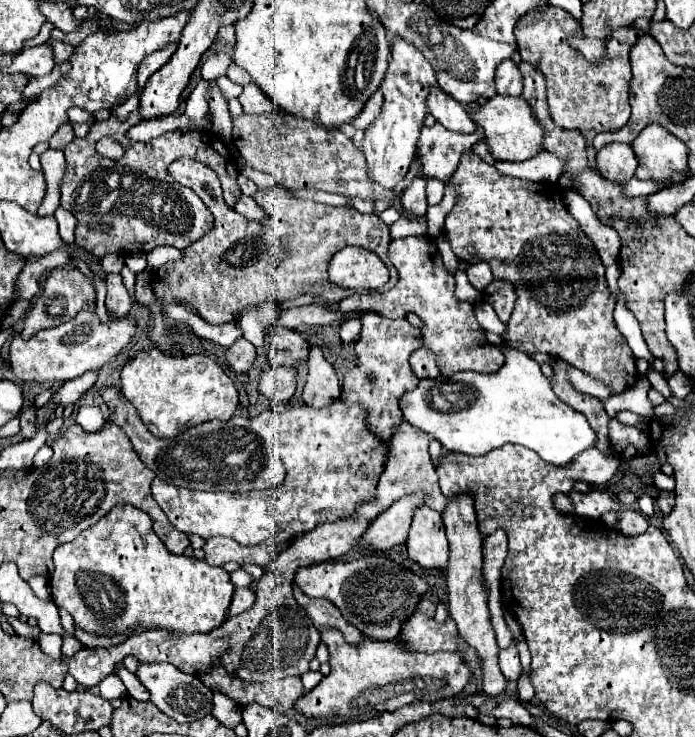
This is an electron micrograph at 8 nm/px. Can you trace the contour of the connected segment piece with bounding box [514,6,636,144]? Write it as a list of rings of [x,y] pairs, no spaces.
[[[544,6],[524,14],[514,28],[520,58],[546,76],[548,108],[554,124],[560,128],[578,130],[590,144],[596,134],[620,130],[630,118],[628,52],[636,44],[636,32],[632,28],[618,28],[608,40],[608,54],[600,64],[588,64],[582,56],[576,56],[576,52],[568,48],[566,36],[578,32],[578,20],[556,6]]]

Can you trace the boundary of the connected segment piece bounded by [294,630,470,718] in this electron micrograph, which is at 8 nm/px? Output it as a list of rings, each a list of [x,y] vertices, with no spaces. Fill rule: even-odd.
[[[324,630],[322,642],[330,652],[332,672],[322,678],[322,684],[300,696],[294,708],[308,718],[326,716],[364,716],[374,708],[374,714],[392,712],[414,700],[436,702],[458,694],[470,680],[470,670],[458,652],[412,654],[400,642],[364,640],[364,646],[350,646],[338,630]]]

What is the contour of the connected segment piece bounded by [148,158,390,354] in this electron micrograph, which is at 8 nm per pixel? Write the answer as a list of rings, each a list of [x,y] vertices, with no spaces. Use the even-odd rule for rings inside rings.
[[[178,158],[168,166],[168,174],[182,186],[192,188],[214,214],[216,222],[206,236],[182,250],[178,262],[168,262],[152,272],[150,288],[160,302],[148,304],[152,312],[148,338],[164,354],[174,352],[176,340],[172,332],[168,332],[162,304],[186,302],[194,306],[198,316],[208,324],[234,322],[246,306],[264,300],[284,302],[302,294],[312,294],[332,304],[354,294],[354,290],[340,288],[328,278],[328,264],[336,252],[346,246],[360,246],[374,252],[380,260],[388,260],[386,250],[390,234],[388,226],[382,224],[378,216],[362,216],[352,208],[324,206],[314,200],[296,200],[286,190],[258,190],[256,202],[268,212],[268,220],[256,224],[226,206],[220,181],[212,168],[192,158]]]

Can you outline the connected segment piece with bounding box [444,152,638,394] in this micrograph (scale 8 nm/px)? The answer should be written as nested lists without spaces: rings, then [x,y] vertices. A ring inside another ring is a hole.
[[[468,152],[468,156],[464,156],[464,160],[460,160],[460,168],[456,170],[456,176],[452,178],[452,184],[458,184],[460,186],[460,198],[454,206],[454,210],[446,216],[446,224],[444,224],[444,236],[448,238],[454,254],[466,262],[466,264],[478,264],[478,262],[486,262],[490,264],[492,268],[492,274],[496,280],[510,280],[514,286],[516,286],[516,292],[518,292],[518,302],[516,302],[516,308],[512,312],[512,320],[508,322],[508,328],[506,332],[502,334],[502,344],[508,346],[508,348],[516,348],[516,350],[522,350],[522,352],[544,352],[544,354],[550,354],[550,356],[558,356],[558,358],[564,358],[568,364],[576,366],[578,370],[590,374],[592,378],[608,384],[616,394],[622,394],[624,390],[628,390],[630,386],[634,386],[636,378],[638,378],[638,372],[636,372],[636,360],[632,356],[632,350],[626,346],[622,334],[618,332],[616,328],[616,322],[614,322],[614,300],[610,300],[610,290],[608,290],[608,284],[606,284],[606,278],[604,278],[604,266],[600,262],[600,256],[594,248],[594,244],[586,238],[586,234],[582,232],[580,224],[572,218],[572,214],[568,212],[566,204],[564,204],[564,198],[562,198],[562,192],[556,184],[534,184],[530,180],[520,180],[520,178],[508,178],[500,172],[496,172],[496,168],[492,164],[486,164],[484,160],[480,160],[480,156],[476,156],[474,152]]]

